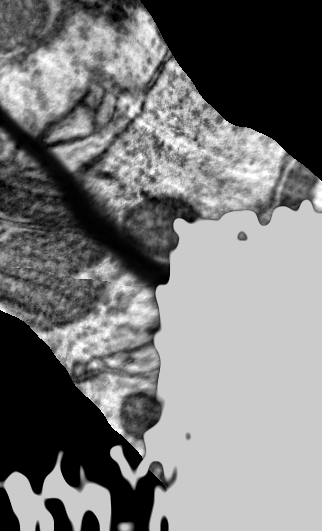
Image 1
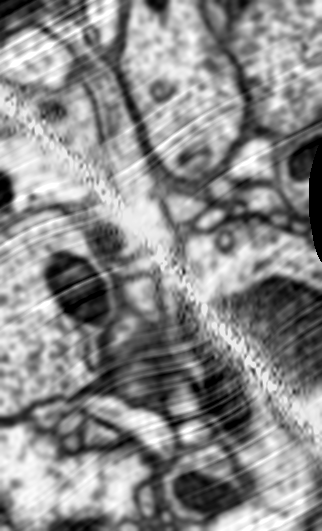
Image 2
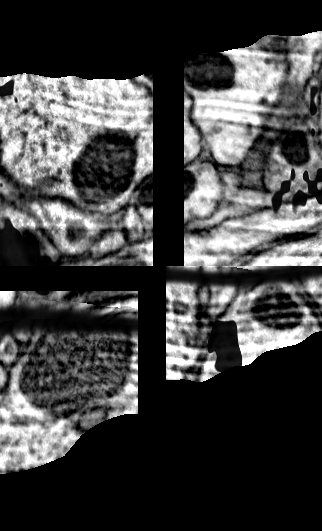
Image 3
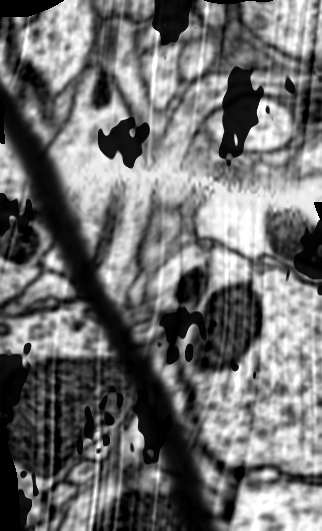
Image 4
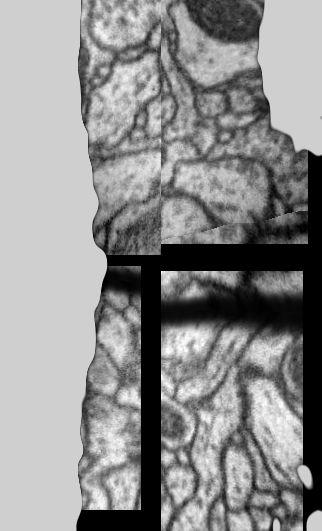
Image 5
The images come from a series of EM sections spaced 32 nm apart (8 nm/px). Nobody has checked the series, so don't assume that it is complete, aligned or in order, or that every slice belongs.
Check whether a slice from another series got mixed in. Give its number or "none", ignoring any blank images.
5

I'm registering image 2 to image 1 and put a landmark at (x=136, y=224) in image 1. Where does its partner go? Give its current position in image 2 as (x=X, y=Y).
(x=96, y=310)

